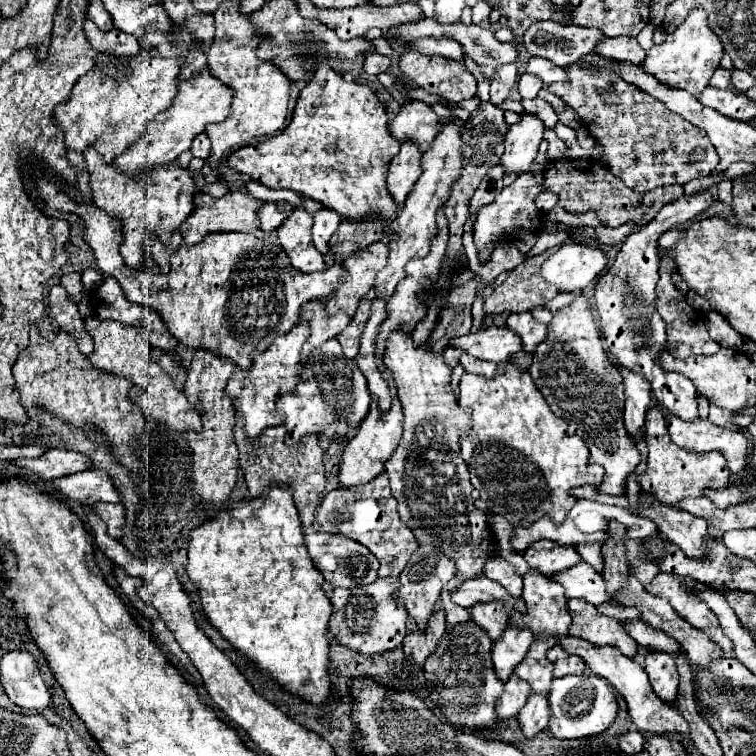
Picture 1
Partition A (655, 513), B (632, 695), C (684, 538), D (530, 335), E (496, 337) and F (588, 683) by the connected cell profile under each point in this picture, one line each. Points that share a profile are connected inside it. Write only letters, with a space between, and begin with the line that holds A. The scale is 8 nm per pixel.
A C
B
D
E
F

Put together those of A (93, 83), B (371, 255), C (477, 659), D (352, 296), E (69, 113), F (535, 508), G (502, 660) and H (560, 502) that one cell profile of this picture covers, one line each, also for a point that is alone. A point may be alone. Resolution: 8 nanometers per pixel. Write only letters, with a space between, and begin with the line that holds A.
A E
B D
C
F H
G

